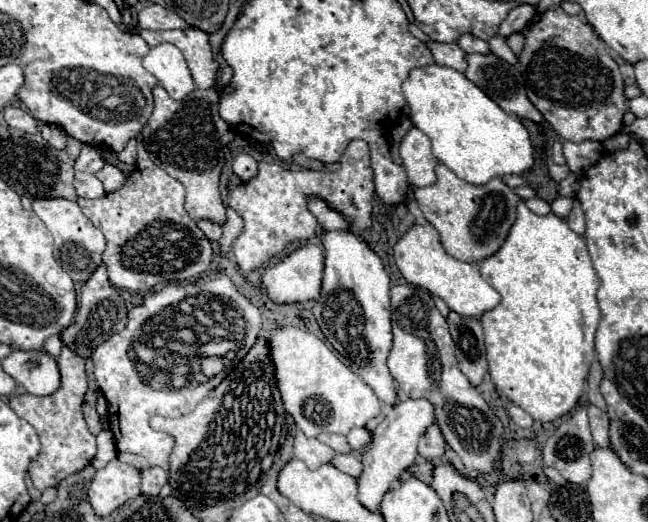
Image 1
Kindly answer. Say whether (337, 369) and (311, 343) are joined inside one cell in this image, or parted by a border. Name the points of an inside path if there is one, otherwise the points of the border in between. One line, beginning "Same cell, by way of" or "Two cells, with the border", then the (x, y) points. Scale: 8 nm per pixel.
Same cell, by way of (324, 352)

